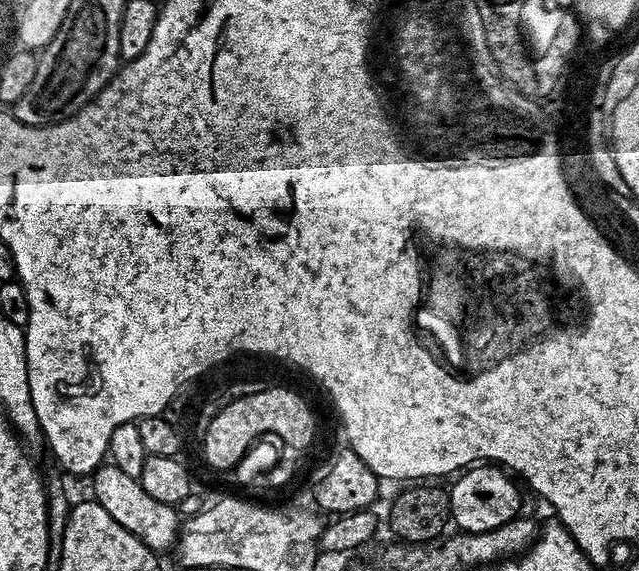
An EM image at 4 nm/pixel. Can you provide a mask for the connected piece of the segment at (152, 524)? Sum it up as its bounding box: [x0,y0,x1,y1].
[89,461,181,553]

